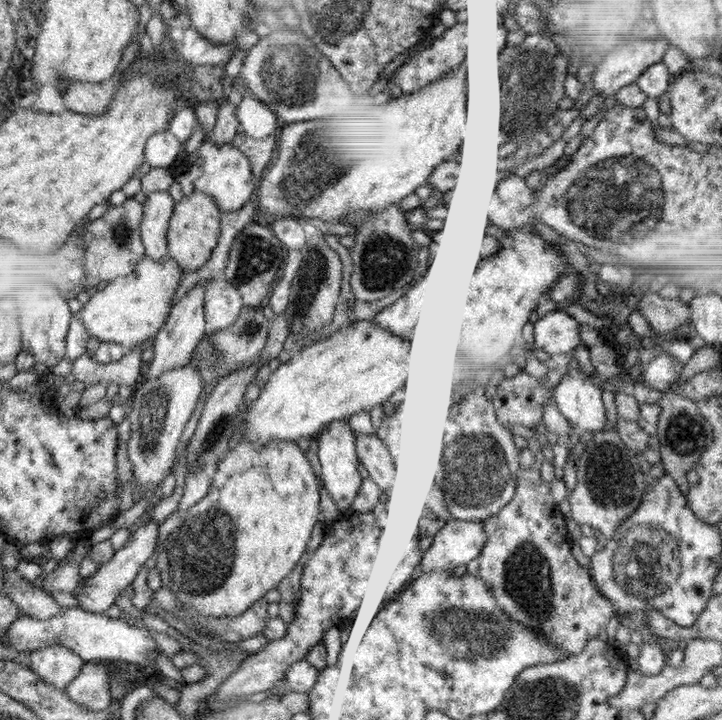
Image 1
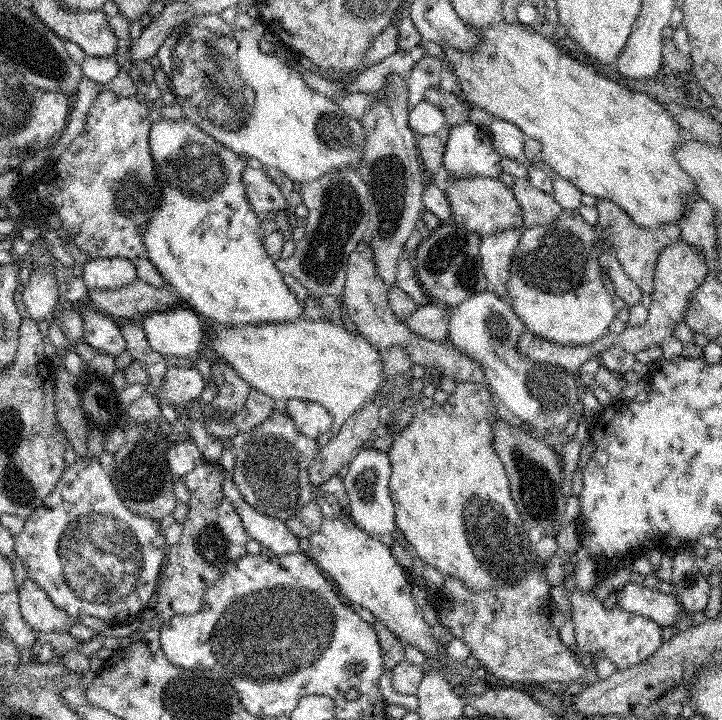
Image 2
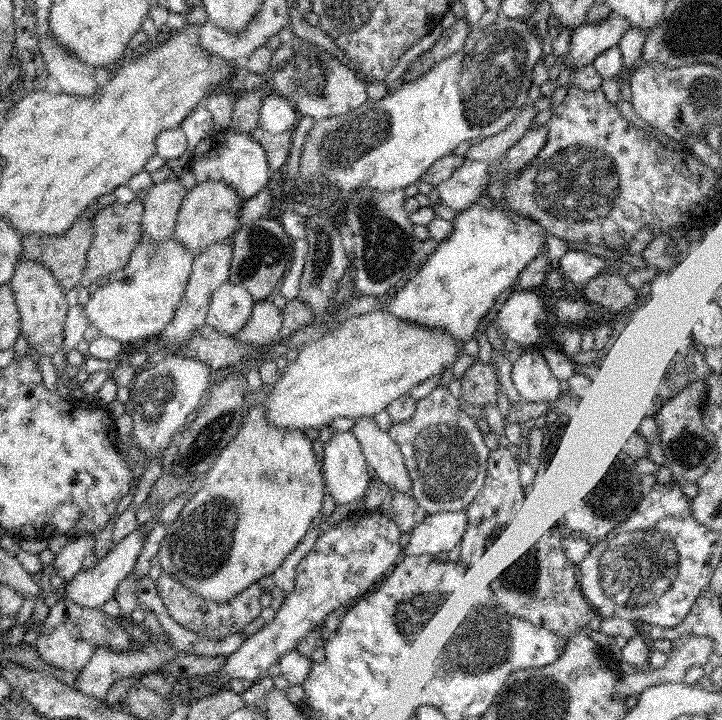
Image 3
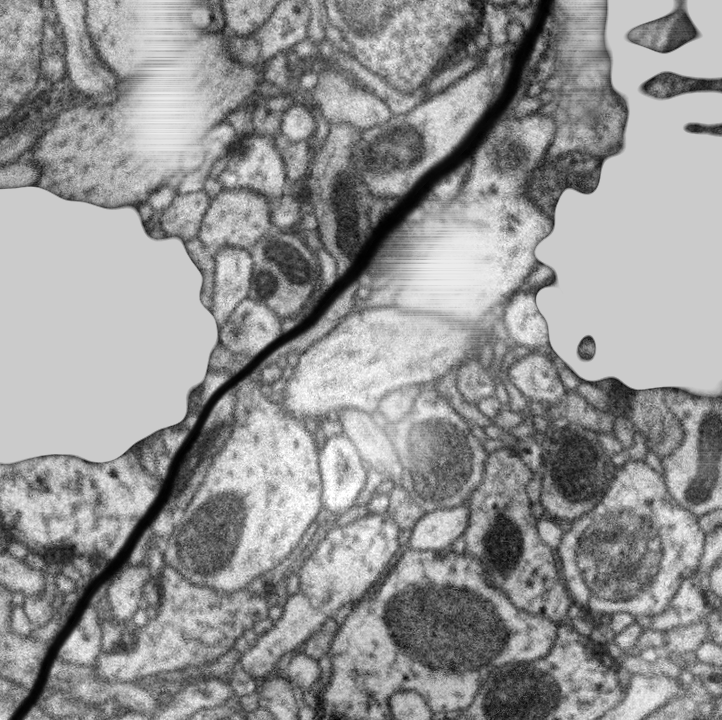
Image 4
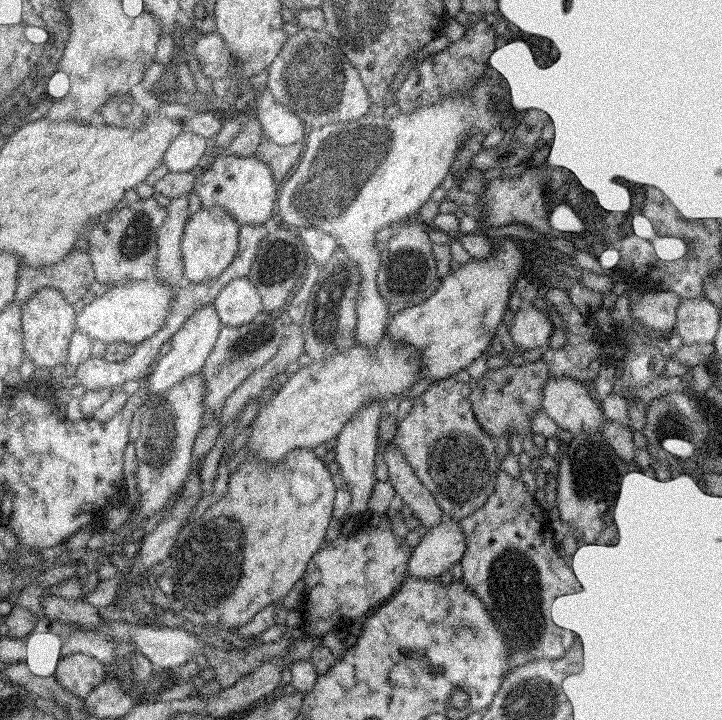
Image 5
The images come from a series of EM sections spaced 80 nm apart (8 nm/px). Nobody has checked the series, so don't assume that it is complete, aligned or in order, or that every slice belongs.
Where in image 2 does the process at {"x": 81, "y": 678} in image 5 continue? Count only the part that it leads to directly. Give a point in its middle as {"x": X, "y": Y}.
{"x": 627, "y": 640}

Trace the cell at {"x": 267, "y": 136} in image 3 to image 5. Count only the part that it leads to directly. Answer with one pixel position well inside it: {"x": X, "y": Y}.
{"x": 281, "y": 160}

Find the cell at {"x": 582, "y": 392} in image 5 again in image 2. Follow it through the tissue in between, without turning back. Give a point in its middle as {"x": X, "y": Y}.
{"x": 181, "y": 385}

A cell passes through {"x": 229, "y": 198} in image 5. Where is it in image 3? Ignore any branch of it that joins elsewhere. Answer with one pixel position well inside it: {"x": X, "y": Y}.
{"x": 237, "y": 160}

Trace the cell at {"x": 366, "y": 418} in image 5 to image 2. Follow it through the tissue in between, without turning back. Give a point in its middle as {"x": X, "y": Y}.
{"x": 368, "y": 474}

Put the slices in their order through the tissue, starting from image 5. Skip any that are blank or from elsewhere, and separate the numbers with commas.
5, 1, 3, 4, 2

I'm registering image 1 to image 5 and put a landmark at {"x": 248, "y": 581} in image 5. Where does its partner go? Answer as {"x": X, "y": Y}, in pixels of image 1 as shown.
{"x": 238, "y": 579}

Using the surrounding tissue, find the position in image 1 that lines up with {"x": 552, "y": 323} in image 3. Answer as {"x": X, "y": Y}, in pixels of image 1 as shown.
{"x": 590, "y": 340}

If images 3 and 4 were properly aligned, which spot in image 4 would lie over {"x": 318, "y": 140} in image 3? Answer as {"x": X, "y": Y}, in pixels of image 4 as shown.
{"x": 338, "y": 154}

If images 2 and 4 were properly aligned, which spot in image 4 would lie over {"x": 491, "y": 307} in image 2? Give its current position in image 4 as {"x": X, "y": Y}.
{"x": 240, "y": 315}

